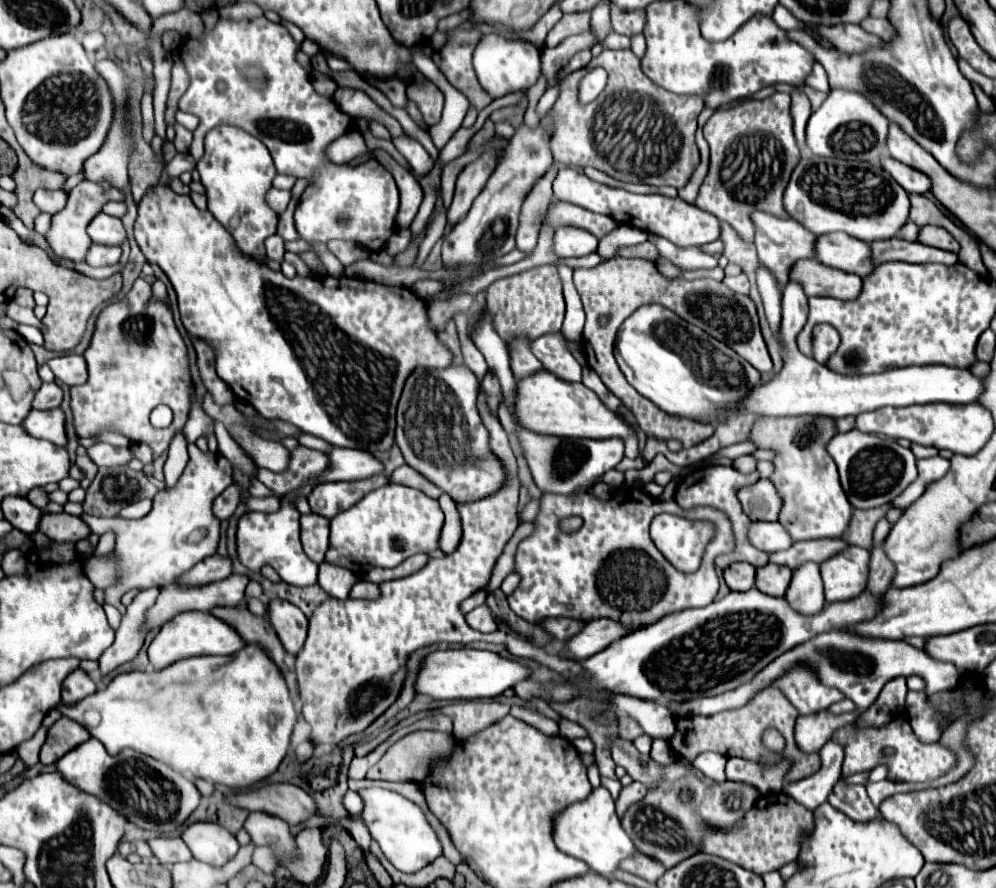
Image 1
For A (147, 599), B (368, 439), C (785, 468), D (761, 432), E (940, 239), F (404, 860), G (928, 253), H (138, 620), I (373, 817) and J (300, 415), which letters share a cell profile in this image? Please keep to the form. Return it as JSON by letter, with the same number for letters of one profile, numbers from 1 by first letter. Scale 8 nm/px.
{"A":1,"B":2,"C":3,"D":3,"E":4,"F":5,"G":6,"H":1,"I":5,"J":2}

